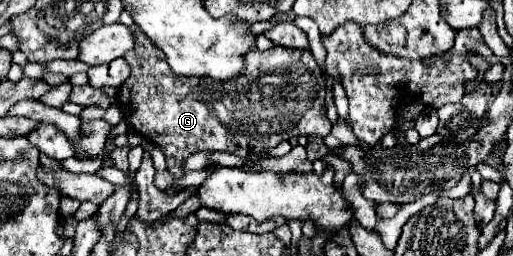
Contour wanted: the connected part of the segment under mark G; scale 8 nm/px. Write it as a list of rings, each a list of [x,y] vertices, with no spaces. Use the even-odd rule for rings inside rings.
[[[131,27],[131,31],[135,35],[137,45],[125,55],[125,59],[129,59],[133,73],[119,89],[119,107],[125,119],[129,121],[129,125],[137,133],[141,133],[143,139],[159,145],[167,159],[175,159],[175,161],[169,161],[171,165],[167,167],[171,175],[181,177],[183,175],[181,161],[187,155],[197,151],[229,151],[245,159],[255,153],[271,151],[281,141],[287,141],[289,137],[299,137],[299,135],[327,137],[329,135],[331,121],[321,113],[325,103],[325,81],[309,49],[289,49],[281,45],[275,45],[269,51],[251,49],[245,55],[245,73],[237,77],[237,81],[225,81],[225,85],[213,85],[213,81],[205,81],[203,85],[203,81],[177,77],[175,73],[171,73],[161,49],[157,49],[149,41],[149,37],[141,33],[141,29]],[[217,109],[233,109],[233,125],[225,125]]]

